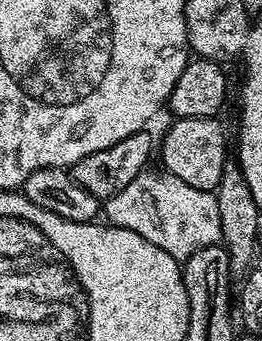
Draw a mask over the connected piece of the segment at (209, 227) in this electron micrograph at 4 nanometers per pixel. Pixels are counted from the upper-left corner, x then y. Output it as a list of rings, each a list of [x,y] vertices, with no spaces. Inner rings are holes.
[[[153,170],[142,171],[135,181],[131,181],[131,185],[127,185],[127,189],[104,200],[104,222],[139,233],[139,237],[151,241],[151,245],[159,245],[163,253],[171,253],[171,257],[179,261],[190,259],[199,253],[199,249],[218,246],[222,237],[216,194],[195,189],[174,175]]]

